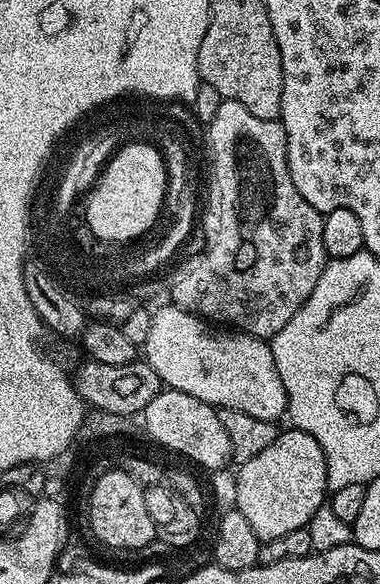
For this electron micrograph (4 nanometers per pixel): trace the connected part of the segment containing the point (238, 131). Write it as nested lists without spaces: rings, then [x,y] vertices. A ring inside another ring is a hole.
[[[223,99],[221,106],[217,106],[213,122],[206,125],[205,148],[211,167],[207,176],[207,202],[203,204],[205,219],[201,224],[208,230],[209,239],[204,252],[188,259],[188,264],[176,274],[170,299],[186,312],[216,325],[230,326],[249,336],[276,336],[281,326],[305,306],[309,294],[313,294],[313,286],[317,286],[317,278],[321,278],[321,270],[327,265],[329,257],[321,242],[323,216],[309,206],[309,202],[301,198],[297,186],[293,186],[293,178],[287,169],[287,139],[282,119],[257,118],[257,114],[249,114],[241,102]],[[269,162],[275,178],[275,190],[271,196]],[[269,198],[273,198],[271,214],[267,214]]]

